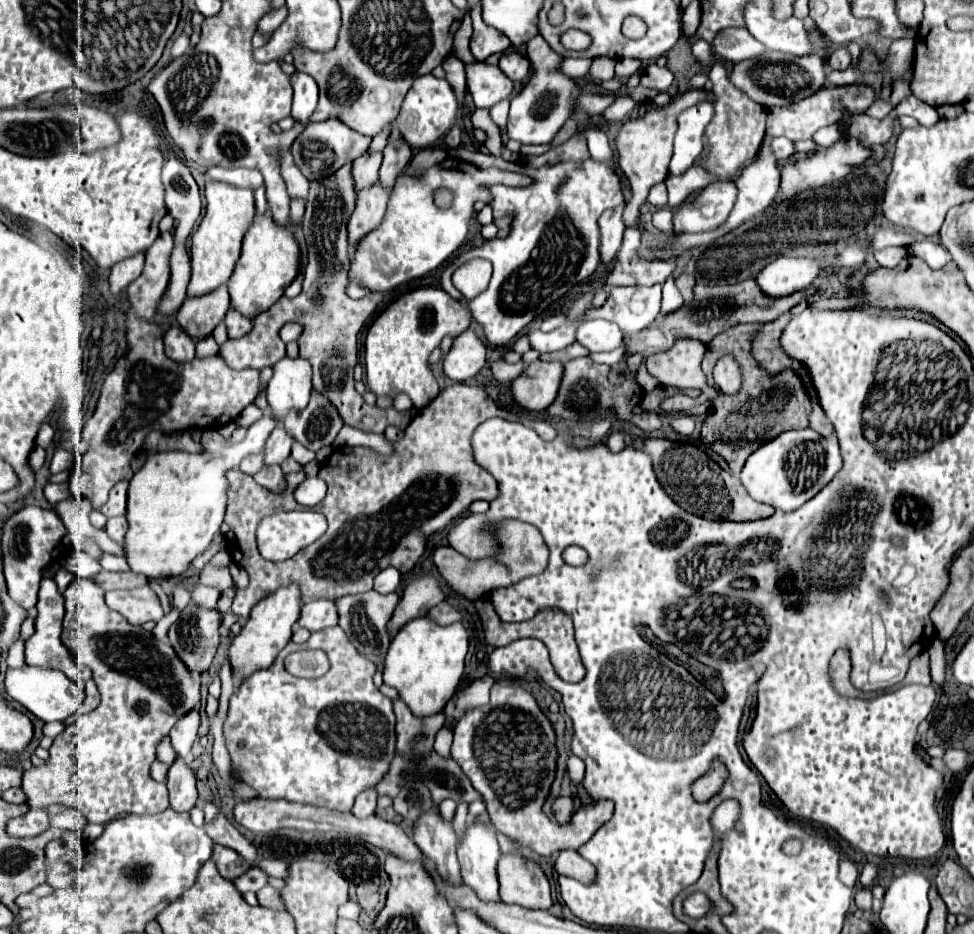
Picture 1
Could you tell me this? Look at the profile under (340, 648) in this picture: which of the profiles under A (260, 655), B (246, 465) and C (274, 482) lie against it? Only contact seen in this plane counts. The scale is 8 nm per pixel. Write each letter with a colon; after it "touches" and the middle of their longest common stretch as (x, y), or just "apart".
A: touches (264, 668)
B: apart
C: apart

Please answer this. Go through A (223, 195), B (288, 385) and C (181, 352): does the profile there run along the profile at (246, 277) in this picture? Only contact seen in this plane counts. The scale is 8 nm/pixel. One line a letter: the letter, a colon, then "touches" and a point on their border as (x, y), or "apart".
A: touches (240, 249)
B: apart
C: apart

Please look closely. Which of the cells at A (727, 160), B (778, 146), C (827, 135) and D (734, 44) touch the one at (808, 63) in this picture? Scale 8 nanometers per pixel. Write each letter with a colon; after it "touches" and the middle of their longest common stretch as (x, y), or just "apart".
A: touches (745, 92)
B: apart
C: apart
D: touches (751, 58)

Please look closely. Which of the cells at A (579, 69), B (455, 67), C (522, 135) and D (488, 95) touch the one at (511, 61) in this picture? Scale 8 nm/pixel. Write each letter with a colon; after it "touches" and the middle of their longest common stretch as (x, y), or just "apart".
A: apart
B: apart
C: touches (529, 63)
D: touches (505, 74)

